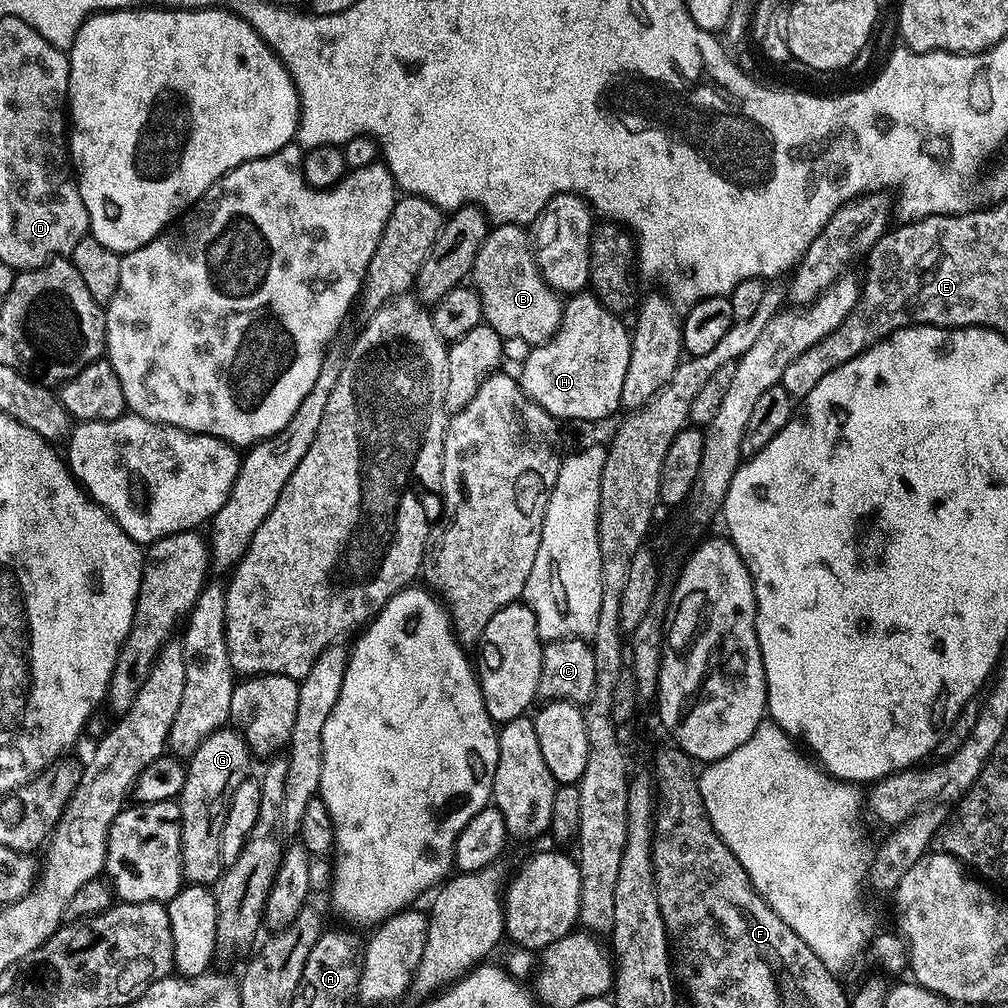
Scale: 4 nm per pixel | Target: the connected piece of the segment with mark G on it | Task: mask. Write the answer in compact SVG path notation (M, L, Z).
M225 726L220 731L210 734L194 750L194 754L187 757L188 773L178 797L180 806L180 861L184 867L184 880L188 884L203 884L212 886L219 881L226 865L222 858L222 826L226 826L226 814L230 810L230 798L234 798L234 790L243 780L249 779L248 767L254 763L254 757L248 750L248 743L243 735L231 727Z

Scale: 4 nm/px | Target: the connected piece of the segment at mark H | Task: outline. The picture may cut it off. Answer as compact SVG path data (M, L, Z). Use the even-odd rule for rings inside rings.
M585 290L567 297L558 330L545 342L537 344L519 365L520 388L538 406L542 406L557 421L604 420L621 411L622 381L626 379L626 366L630 366L632 338L629 329L617 313L611 312L597 296Z

